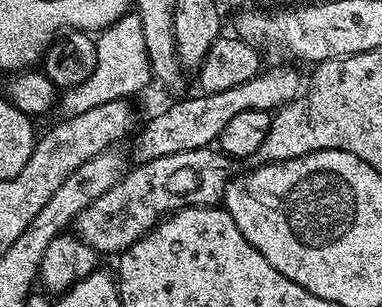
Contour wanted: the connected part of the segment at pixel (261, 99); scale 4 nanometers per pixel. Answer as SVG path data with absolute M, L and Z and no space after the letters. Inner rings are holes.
M280 65L277 69L265 68L259 77L238 83L238 87L230 87L230 91L204 93L189 101L180 101L177 105L170 106L165 113L150 118L145 123L144 130L135 134L133 162L143 163L150 159L162 159L162 155L178 155L178 151L209 148L213 143L219 142L222 127L226 127L226 123L230 123L234 115L241 111L278 110L300 96L301 92L299 71L288 65Z

